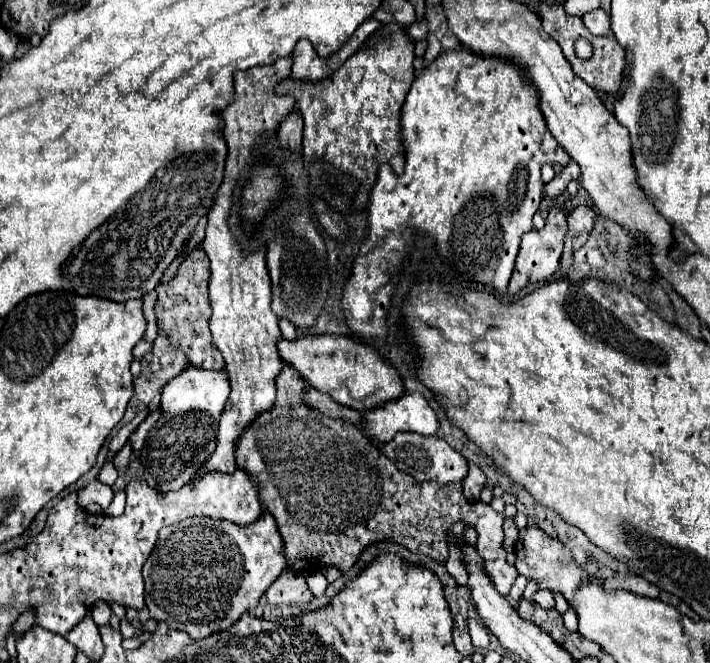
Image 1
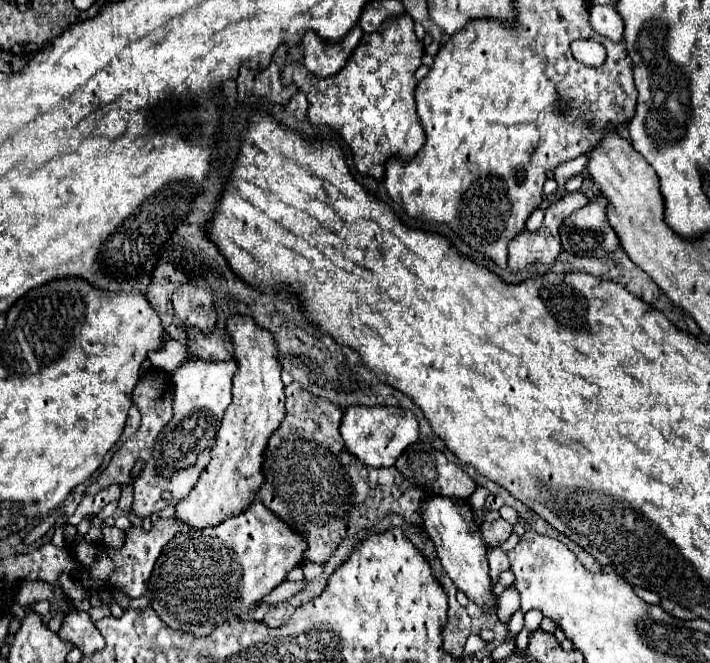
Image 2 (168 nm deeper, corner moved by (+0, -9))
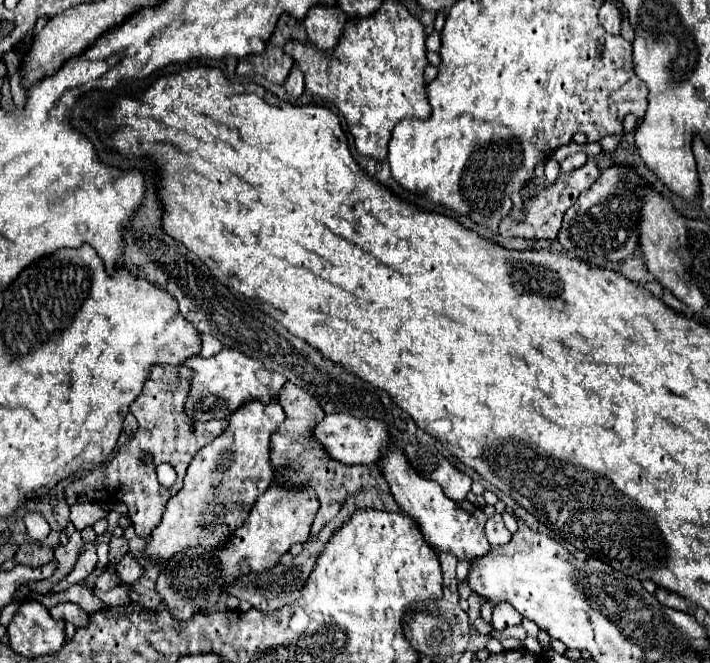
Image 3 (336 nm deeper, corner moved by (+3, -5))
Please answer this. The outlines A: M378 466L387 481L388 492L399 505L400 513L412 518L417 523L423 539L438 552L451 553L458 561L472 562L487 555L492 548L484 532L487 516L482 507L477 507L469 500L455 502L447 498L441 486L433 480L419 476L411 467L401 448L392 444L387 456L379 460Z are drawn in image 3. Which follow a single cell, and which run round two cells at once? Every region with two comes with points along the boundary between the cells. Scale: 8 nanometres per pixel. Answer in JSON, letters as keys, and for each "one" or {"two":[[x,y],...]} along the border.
{"A":"one"}

